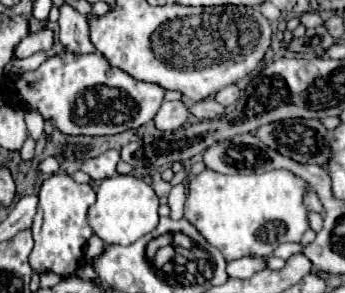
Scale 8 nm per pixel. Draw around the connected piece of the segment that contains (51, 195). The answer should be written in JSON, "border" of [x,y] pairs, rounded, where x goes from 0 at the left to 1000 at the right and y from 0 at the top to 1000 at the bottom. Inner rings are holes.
{"border":[[[154,594],[125,614],[113,642],[113,696],[96,751],[101,840],[84,874],[96,928],[159,928],[171,942],[206,942],[241,901],[252,819],[270,805],[252,765],[252,710],[275,689],[275,655],[258,628],[223,628],[200,594]]]}

